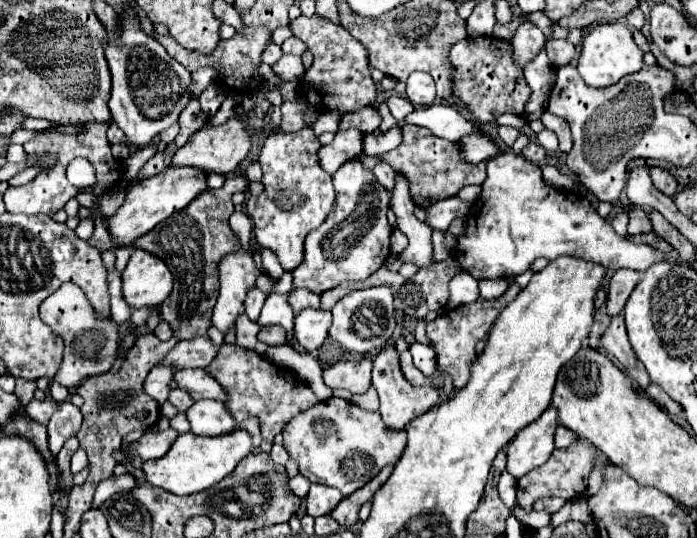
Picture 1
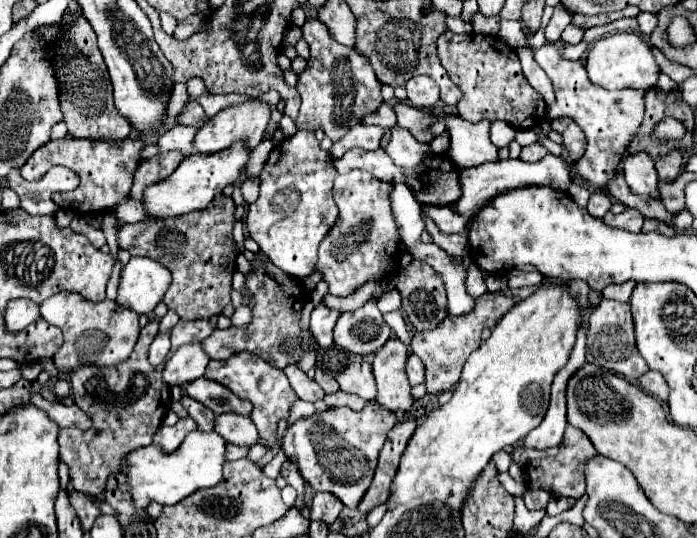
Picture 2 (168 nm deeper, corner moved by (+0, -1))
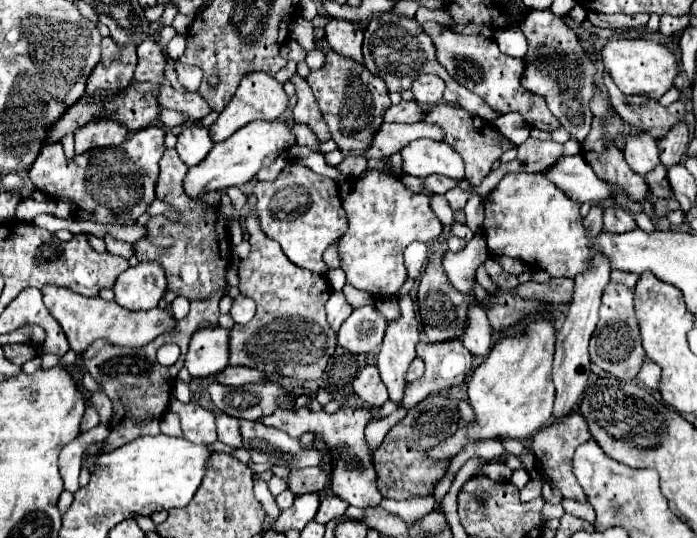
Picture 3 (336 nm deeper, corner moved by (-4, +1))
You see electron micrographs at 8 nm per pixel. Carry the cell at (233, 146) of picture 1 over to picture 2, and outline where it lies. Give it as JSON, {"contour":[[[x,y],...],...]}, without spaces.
{"contour":[[[250,100],[244,104],[224,108],[198,130],[198,134],[194,138],[194,150],[200,154],[214,154],[224,148],[230,148],[236,142],[244,142],[252,150],[260,144],[264,130],[268,126],[268,120],[270,120],[270,108],[268,108],[268,104],[258,102],[258,100]]]}

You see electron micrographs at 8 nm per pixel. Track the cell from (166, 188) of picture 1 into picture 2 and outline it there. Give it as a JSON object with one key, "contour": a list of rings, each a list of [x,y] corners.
{"contour":[[[234,144],[228,150],[216,154],[192,154],[186,156],[180,166],[166,178],[144,190],[142,206],[148,218],[170,218],[206,208],[224,186],[234,184],[242,176],[242,168],[248,162],[248,148],[244,144]]]}

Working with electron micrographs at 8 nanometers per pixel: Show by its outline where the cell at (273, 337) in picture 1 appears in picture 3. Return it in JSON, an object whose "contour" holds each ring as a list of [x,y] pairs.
{"contour":[[[256,204],[246,216],[246,230],[250,234],[250,254],[240,260],[240,292],[258,302],[256,316],[244,324],[234,326],[230,334],[230,364],[248,366],[266,376],[290,376],[298,382],[318,380],[330,356],[336,352],[336,334],[328,326],[324,304],[332,288],[326,276],[292,264],[280,246],[260,230],[256,218]]]}

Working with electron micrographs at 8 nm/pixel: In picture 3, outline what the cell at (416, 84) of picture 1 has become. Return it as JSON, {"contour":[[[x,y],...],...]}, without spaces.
{"contour":[[[424,74],[418,76],[412,84],[412,92],[414,92],[414,100],[424,106],[424,108],[432,108],[436,104],[442,102],[442,92],[444,92],[444,82],[434,76],[434,74]]]}

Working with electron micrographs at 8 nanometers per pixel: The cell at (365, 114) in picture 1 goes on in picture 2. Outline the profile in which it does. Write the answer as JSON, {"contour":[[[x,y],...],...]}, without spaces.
{"contour":[[[384,102],[376,112],[364,116],[362,122],[364,124],[376,124],[376,126],[382,126],[382,128],[392,128],[396,124],[396,114],[394,114],[392,106]]]}

